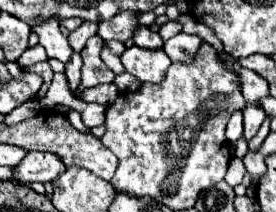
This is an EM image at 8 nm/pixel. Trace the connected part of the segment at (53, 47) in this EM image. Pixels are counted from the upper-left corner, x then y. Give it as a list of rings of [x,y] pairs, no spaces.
[[[46,20],[40,26],[34,26],[32,32],[40,36],[40,44],[46,48],[48,58],[56,58],[64,64],[70,62],[70,56],[74,54],[74,50],[70,48],[66,36],[60,32],[58,20]]]

